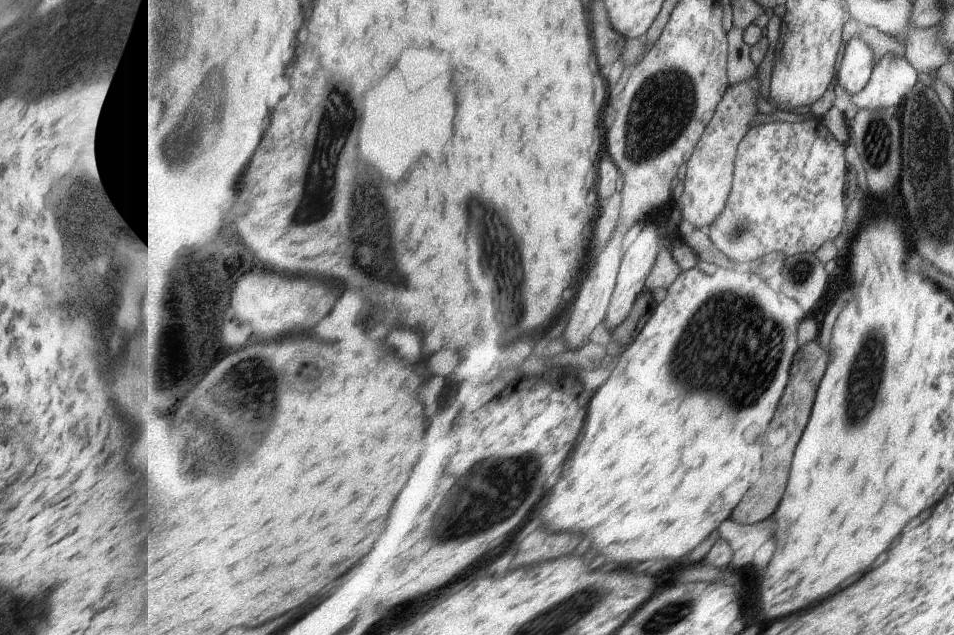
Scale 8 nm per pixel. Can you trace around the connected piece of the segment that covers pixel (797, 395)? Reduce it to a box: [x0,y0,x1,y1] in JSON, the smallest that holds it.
[730,341,830,524]

